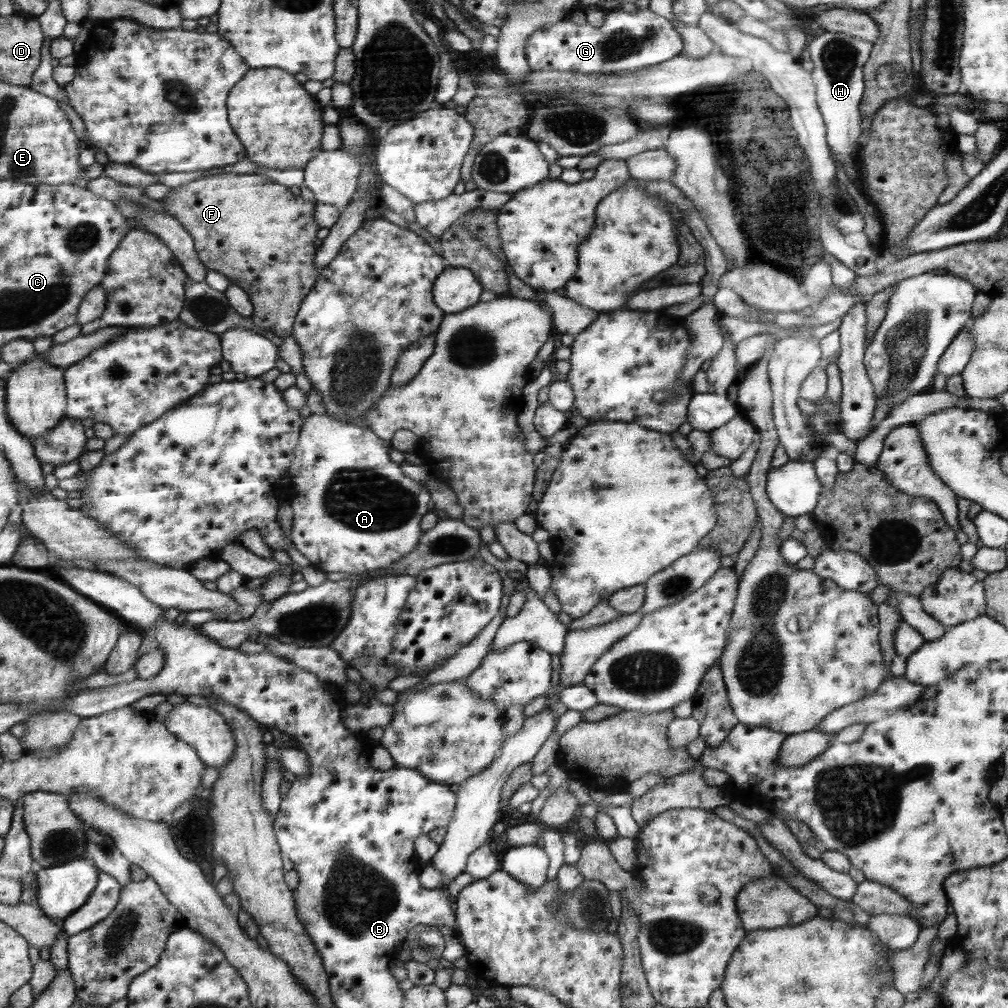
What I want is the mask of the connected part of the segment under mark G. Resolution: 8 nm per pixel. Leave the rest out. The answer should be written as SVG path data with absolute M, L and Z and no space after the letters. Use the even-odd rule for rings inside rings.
M621 8L605 12L601 26L590 24L574 24L567 18L538 28L526 42L524 51L531 72L573 72L591 73L594 75L608 75L615 72L637 72L641 68L665 63L672 59L684 48L680 33L677 28L660 14L647 9L638 9L633 13L624 12Z

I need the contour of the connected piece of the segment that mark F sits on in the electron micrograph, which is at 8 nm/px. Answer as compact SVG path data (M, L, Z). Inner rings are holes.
M221 173L173 187L156 205L162 205L164 212L189 233L197 259L205 268L225 276L231 285L247 294L253 308L250 319L254 326L283 340L292 336L297 312L319 279L313 246L315 232L319 229L315 203L295 197L287 187L263 175Z

